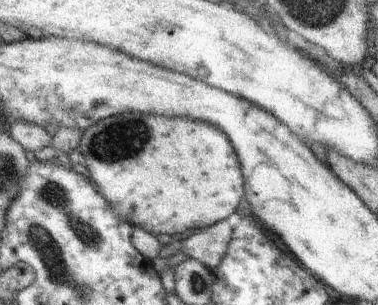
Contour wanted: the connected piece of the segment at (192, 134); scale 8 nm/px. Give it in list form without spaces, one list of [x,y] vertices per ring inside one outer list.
[[[126,112],[114,118],[104,118],[86,128],[81,134],[79,148],[82,154],[86,154],[89,179],[98,194],[112,206],[114,214],[130,226],[142,228],[154,236],[184,236],[226,220],[240,206],[245,195],[244,178],[234,148],[216,126],[202,120]]]

